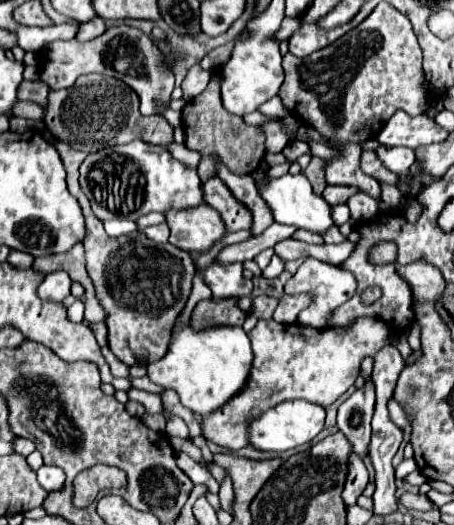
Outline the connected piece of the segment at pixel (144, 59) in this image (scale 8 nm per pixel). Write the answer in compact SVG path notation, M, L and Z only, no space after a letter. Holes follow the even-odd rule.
M130 25L110 27L108 31L104 31L102 35L98 35L88 43L78 43L76 39L72 43L46 43L38 53L38 67L40 67L40 79L50 89L72 87L74 81L86 73L102 73L118 77L138 93L142 115L162 113L164 109L160 109L158 103L166 103L166 99L170 99L170 93L174 89L174 75L166 75L166 71L158 67L156 43L140 29ZM120 59L130 61L130 67L124 73L116 71L116 63Z

